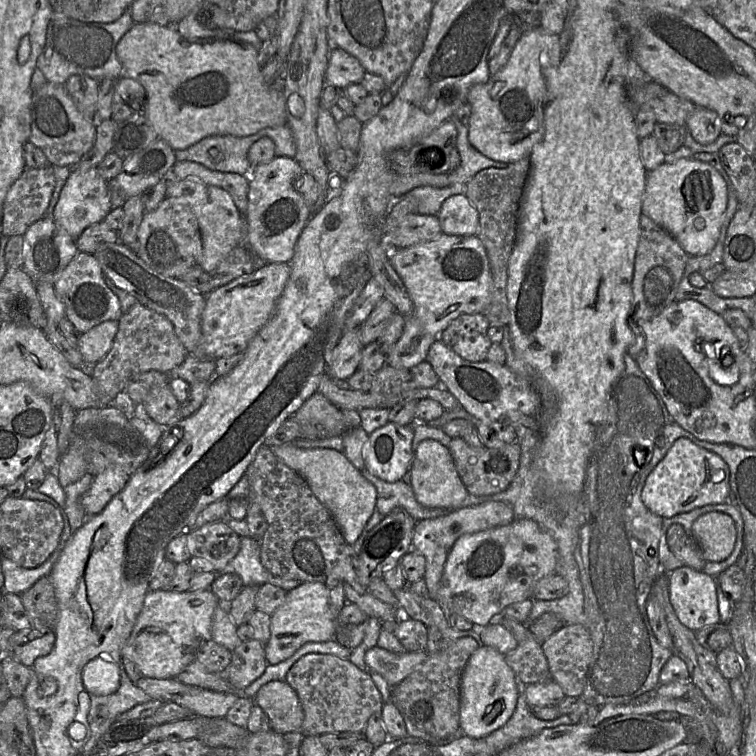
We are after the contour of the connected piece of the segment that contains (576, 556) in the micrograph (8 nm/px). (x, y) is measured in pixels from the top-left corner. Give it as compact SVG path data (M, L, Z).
M628 350L624 355L624 364L623 373L610 387L607 419L595 440L595 448L586 470L583 492L578 503L572 498L559 496L560 493L542 493L540 481L537 480L531 503L525 505L525 516L543 526L556 541L558 558L555 574L563 577L568 584L567 594L560 599L534 600L526 623L535 621L545 613L555 613L562 619L564 626L579 624L587 629L593 642L593 654L584 689L572 712L559 715L554 720L542 720L533 714L532 708L526 702L523 692L526 685L519 683L517 704L510 719L502 727L482 738L482 742L489 746L509 746L546 728L577 724L581 715L590 707L629 703L645 692L655 691L659 686L662 668L674 655L672 649L659 644L647 616L646 603L652 585L661 573L659 542L663 518L652 513L641 499L645 481L657 466L652 460L657 448L655 441L674 420L663 399Z

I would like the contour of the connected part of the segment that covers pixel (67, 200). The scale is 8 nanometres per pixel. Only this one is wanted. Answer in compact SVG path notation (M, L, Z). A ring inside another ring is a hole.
M72 167L53 211L53 219L72 237L77 239L88 226L103 221L111 210L108 182L98 173L97 167L79 169Z

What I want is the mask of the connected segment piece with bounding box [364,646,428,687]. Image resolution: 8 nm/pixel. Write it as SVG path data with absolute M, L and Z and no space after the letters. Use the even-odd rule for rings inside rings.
M380 647L370 648L365 654L365 664L369 671L380 674L393 687L422 664L428 652L393 653Z

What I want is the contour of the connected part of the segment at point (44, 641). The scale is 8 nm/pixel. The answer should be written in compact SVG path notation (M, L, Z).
M34 627L16 631L9 639L11 652L15 658L28 667L32 667L38 657L49 654L55 642L54 630Z

